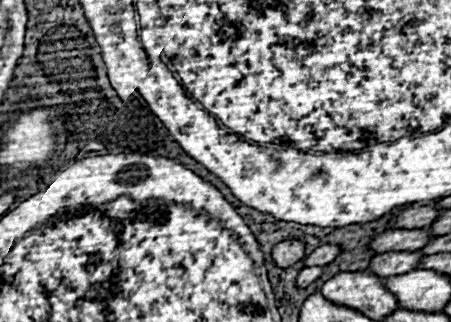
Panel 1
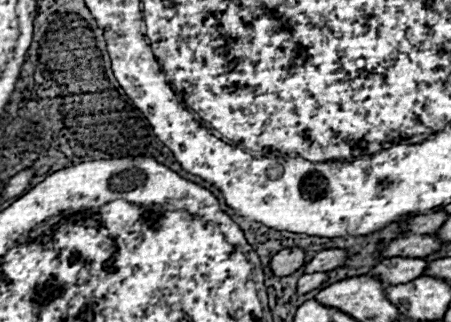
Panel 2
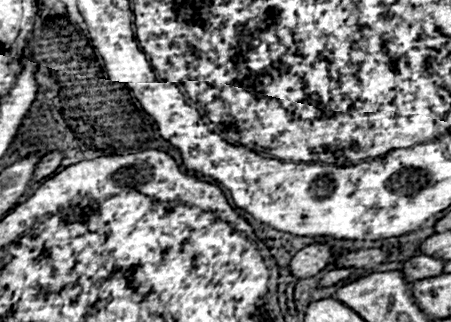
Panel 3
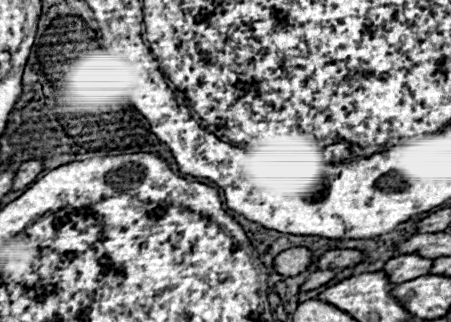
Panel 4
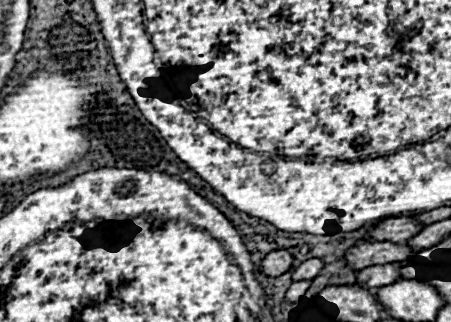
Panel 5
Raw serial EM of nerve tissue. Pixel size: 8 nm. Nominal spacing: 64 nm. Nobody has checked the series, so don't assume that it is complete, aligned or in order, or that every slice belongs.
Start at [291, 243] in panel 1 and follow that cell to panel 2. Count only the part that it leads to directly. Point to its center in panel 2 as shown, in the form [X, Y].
[288, 261]

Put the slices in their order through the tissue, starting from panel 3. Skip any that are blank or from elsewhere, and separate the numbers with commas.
3, 4, 2, 1, 5

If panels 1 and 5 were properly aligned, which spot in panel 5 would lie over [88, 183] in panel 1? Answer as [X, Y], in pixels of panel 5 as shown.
[83, 192]

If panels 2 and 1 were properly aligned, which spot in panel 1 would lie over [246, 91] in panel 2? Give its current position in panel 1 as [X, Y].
[251, 82]

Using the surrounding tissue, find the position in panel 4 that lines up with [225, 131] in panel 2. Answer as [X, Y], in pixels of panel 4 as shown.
[225, 131]

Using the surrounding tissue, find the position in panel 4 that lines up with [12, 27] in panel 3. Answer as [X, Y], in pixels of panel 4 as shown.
[21, 29]

